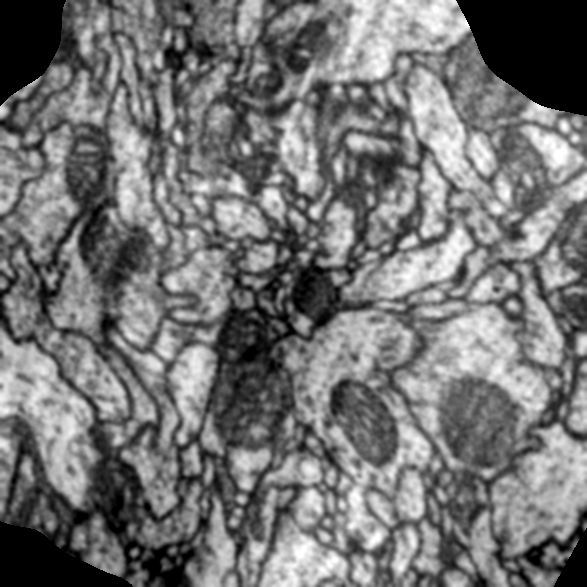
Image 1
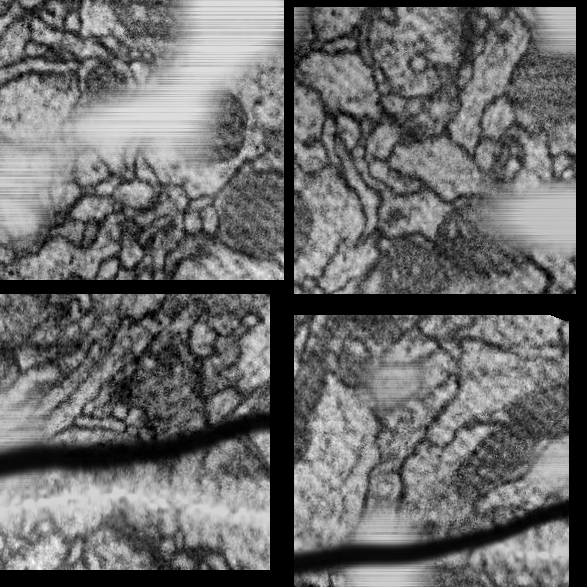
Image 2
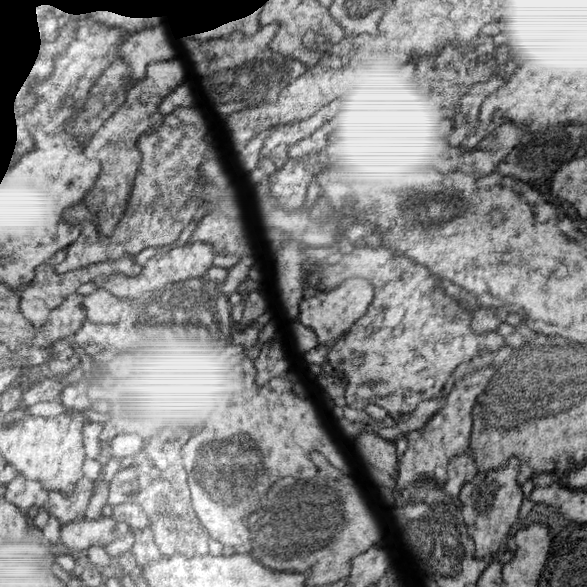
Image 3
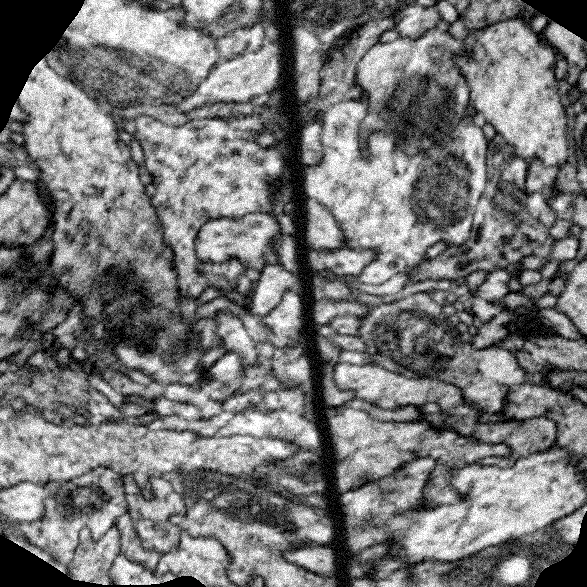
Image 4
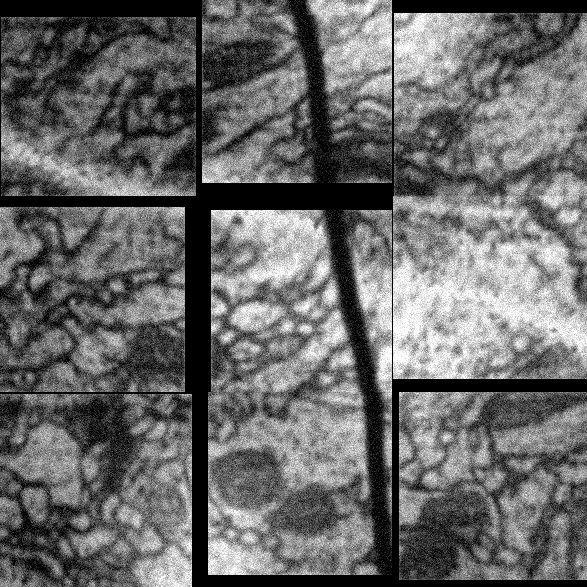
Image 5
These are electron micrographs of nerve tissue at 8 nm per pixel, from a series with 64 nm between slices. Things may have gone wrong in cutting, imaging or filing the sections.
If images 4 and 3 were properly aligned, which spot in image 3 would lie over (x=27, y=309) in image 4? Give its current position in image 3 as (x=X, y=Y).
(x=494, y=144)

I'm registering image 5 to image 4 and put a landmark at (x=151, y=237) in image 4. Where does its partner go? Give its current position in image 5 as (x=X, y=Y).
(x=419, y=222)

